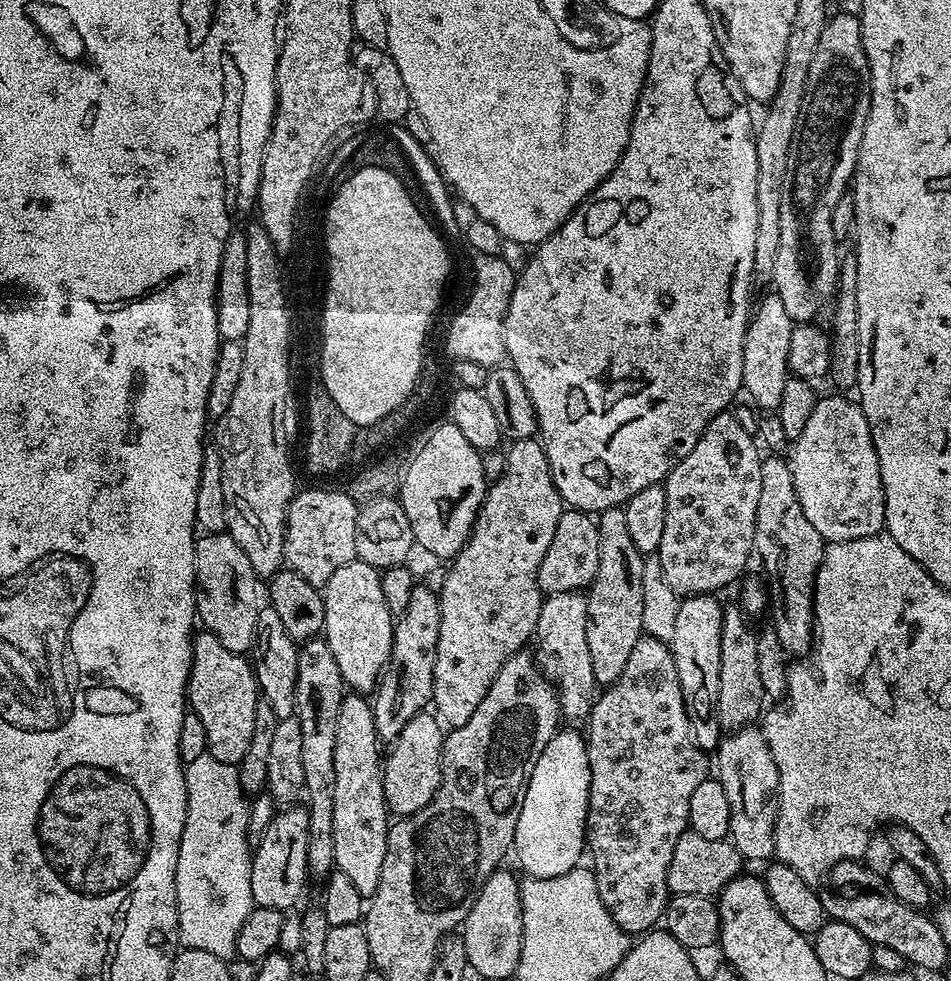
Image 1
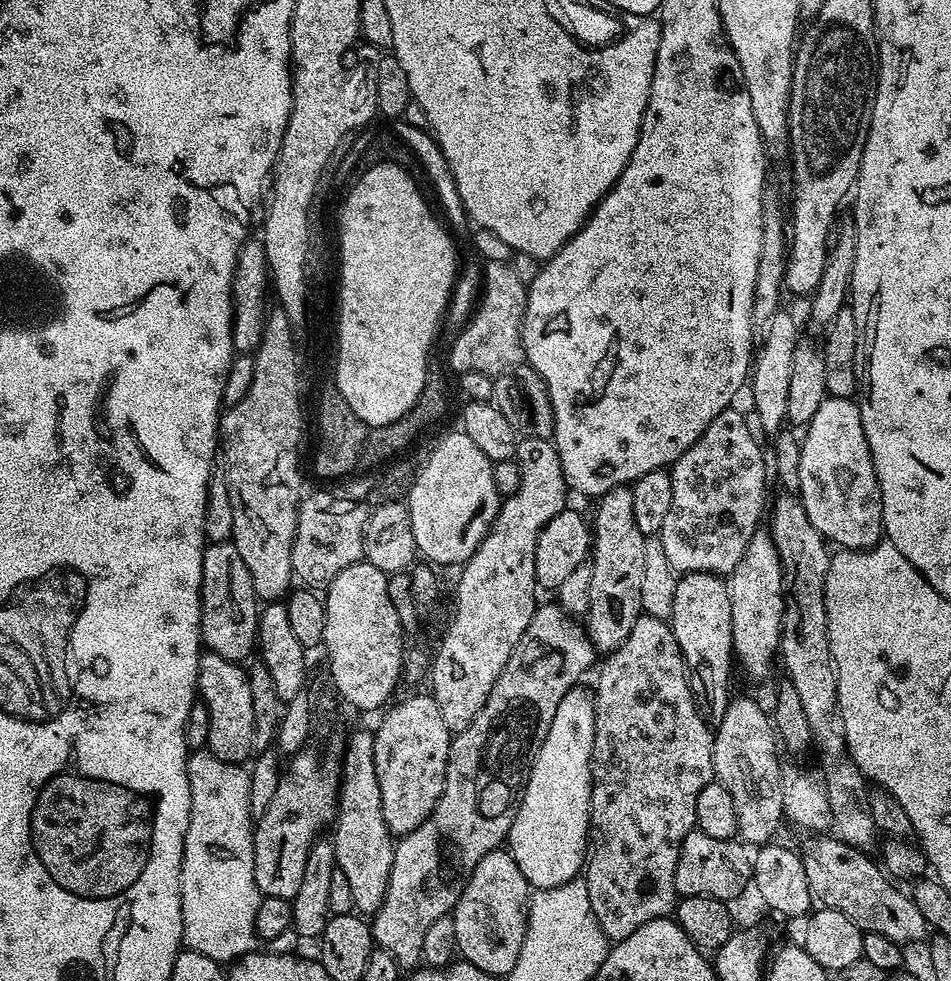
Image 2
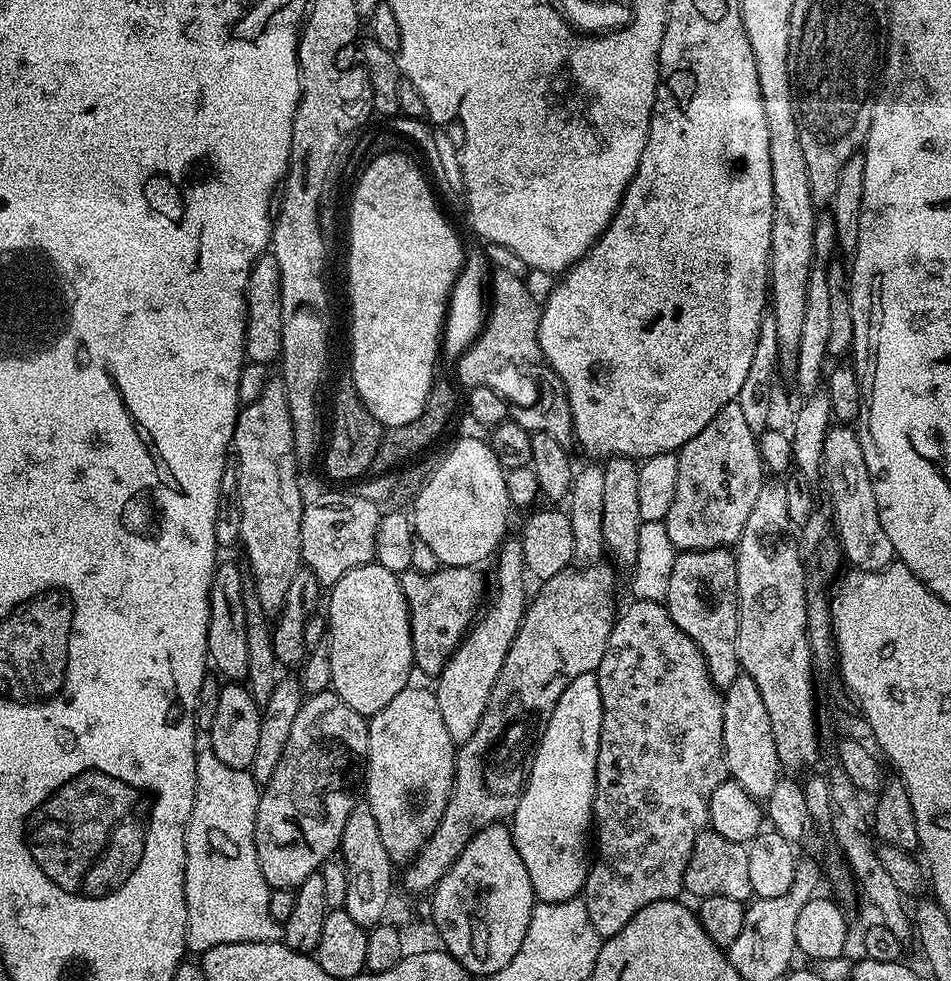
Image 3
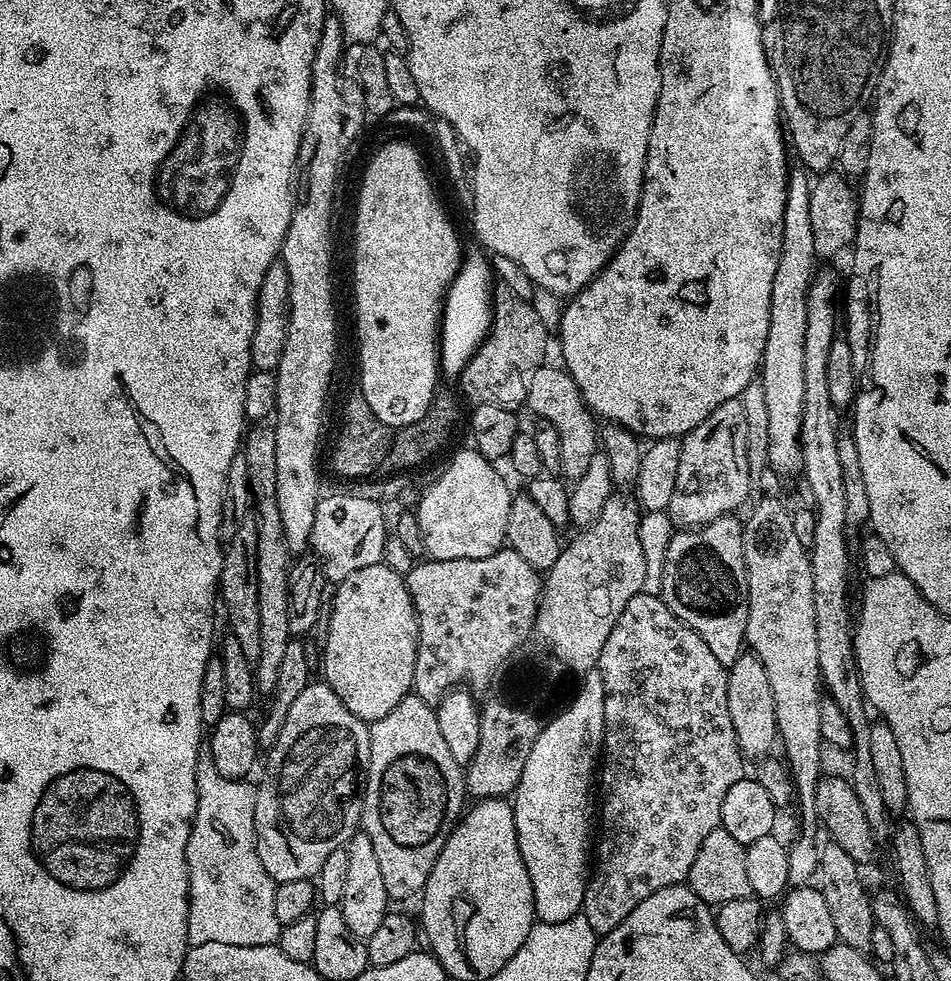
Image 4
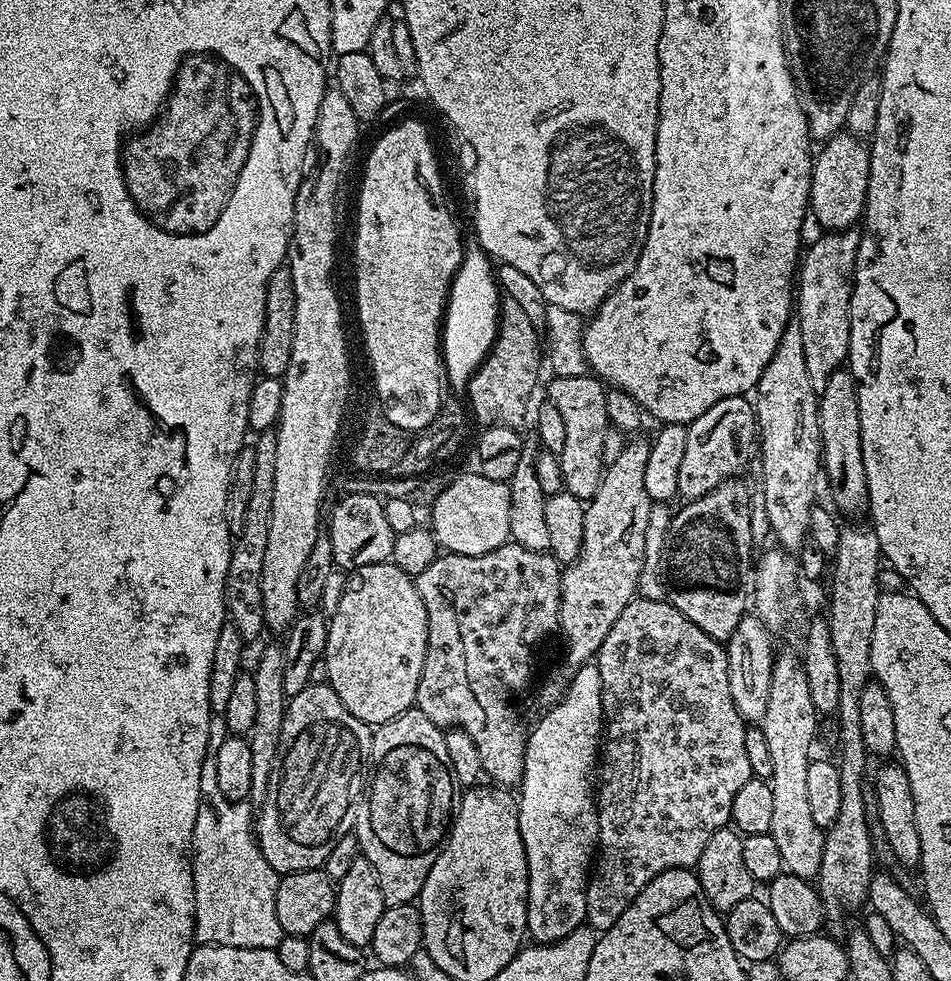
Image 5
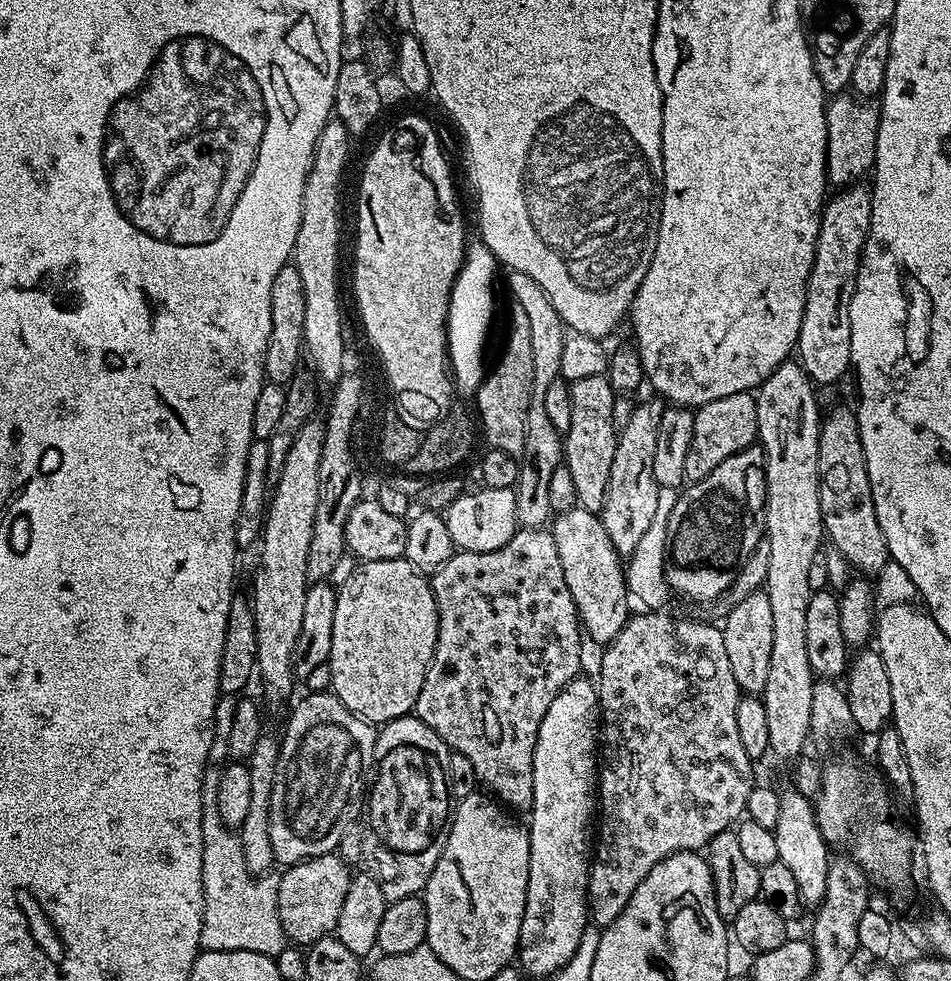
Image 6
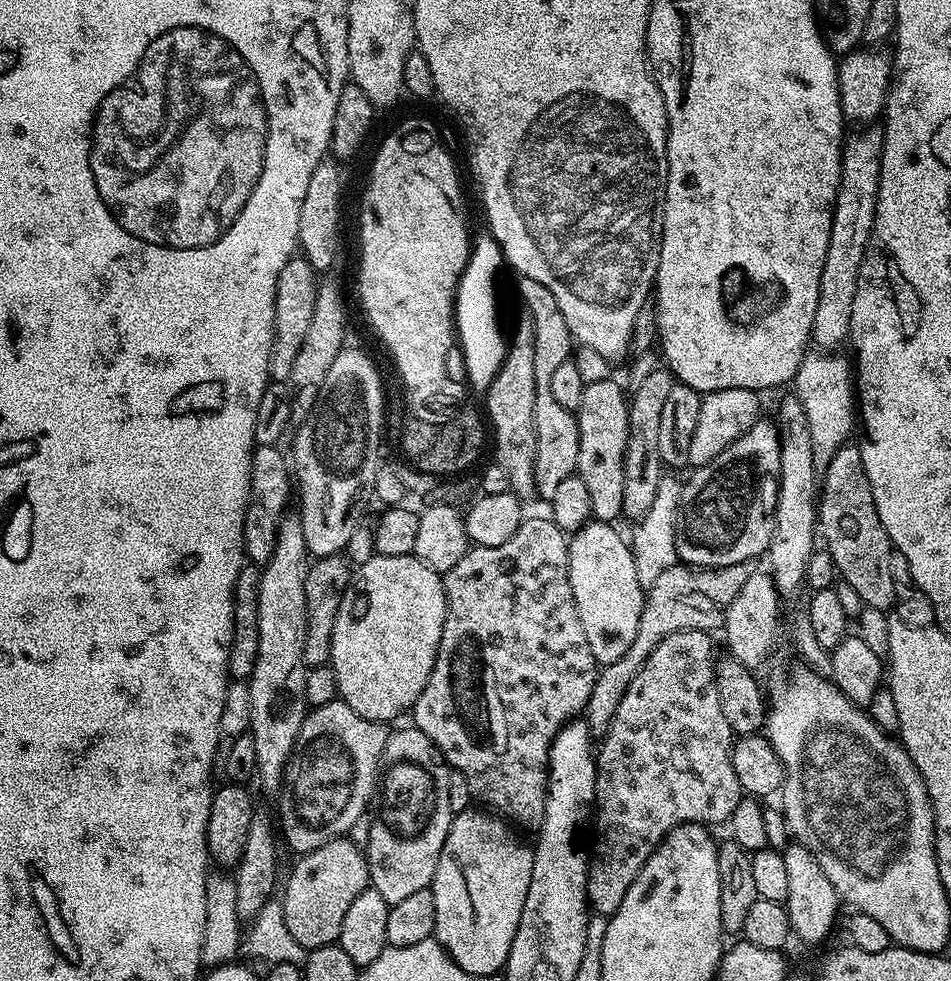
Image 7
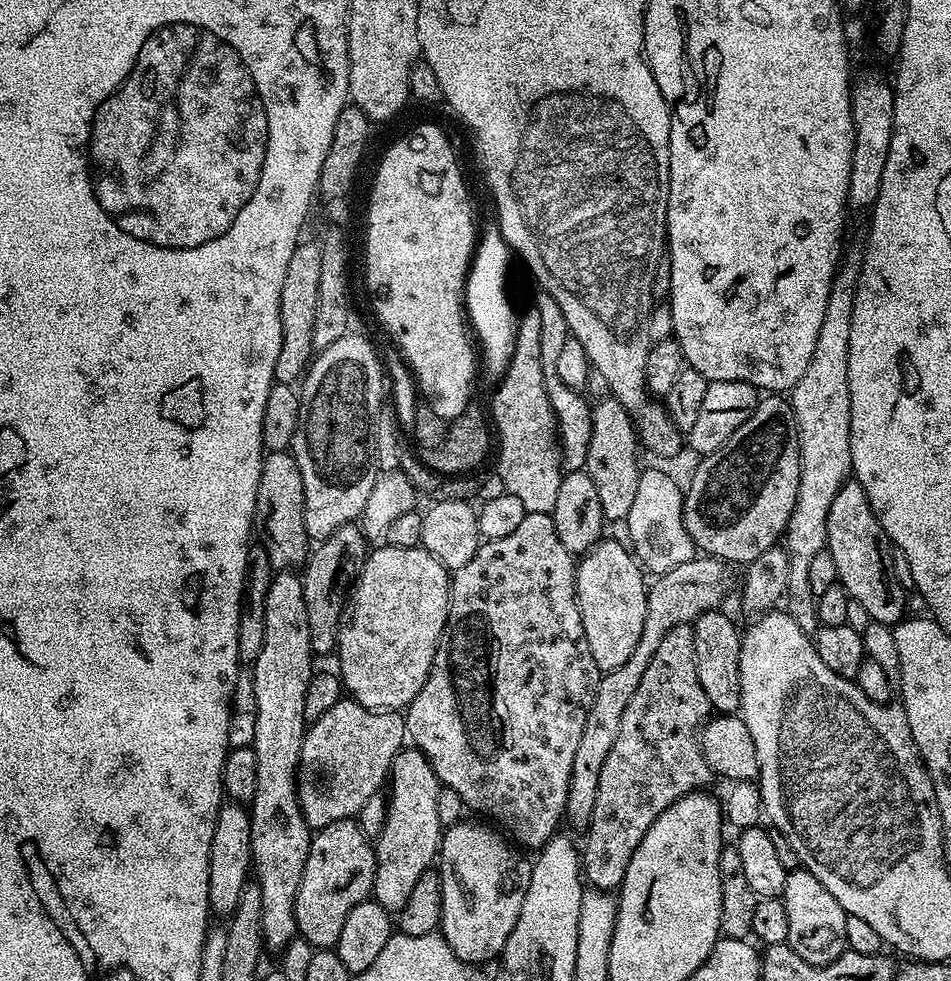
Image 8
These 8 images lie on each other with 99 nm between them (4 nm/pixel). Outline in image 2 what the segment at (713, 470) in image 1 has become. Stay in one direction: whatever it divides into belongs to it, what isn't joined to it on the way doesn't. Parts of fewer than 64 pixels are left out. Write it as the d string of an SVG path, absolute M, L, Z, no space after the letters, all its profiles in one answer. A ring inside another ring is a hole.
M731 407L718 414L718 418L706 426L698 442L671 465L674 498L670 498L670 510L666 513L666 522L662 522L658 539L662 542L662 550L666 550L666 562L670 562L677 574L731 574L734 566L742 562L750 538L754 538L761 527L766 512L766 452L761 444L750 438L744 412L736 411Z

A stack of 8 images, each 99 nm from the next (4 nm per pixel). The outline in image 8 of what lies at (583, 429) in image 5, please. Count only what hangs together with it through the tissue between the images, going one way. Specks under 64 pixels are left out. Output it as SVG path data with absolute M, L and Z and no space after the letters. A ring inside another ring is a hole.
M615 398L597 399L592 404L590 450L586 450L584 468L590 478L594 478L598 502L602 502L605 521L624 522L630 514L630 506L634 503L634 493L638 490L638 478L642 471L636 444L638 448L636 425L632 422L632 415L622 406L622 402Z

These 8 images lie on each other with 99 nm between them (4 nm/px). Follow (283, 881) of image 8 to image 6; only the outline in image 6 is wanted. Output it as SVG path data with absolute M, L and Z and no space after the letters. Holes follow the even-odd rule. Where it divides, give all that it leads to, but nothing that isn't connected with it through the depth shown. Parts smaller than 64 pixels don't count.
M313 418L302 426L298 438L294 438L294 446L290 446L290 454L286 456L286 466L282 466L282 474L271 489L268 500L268 511L264 518L264 530L259 541L260 569L256 572L256 581L252 584L250 603L256 616L256 637L258 638L258 654L256 666L259 679L264 679L264 696L272 704L280 704L292 692L294 677L292 661L298 642L298 634L302 630L302 610L306 603L309 579L306 574L306 554L310 554L310 534L314 534L314 514L320 501L320 454L324 441L324 425Z

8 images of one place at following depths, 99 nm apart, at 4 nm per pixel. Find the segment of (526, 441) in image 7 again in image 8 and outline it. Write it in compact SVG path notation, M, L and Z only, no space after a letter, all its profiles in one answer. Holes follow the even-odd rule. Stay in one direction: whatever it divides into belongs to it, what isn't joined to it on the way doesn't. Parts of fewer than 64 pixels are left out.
M528 306L528 309L523 313L522 311L518 316L519 328L517 330L517 345L514 346L513 358L510 360L508 368L505 370L502 379L496 385L496 393L492 396L492 412L490 408L490 420L496 428L500 431L500 457L496 460L495 471L502 478L504 483L505 492L514 494L514 498L518 498L522 501L522 506L525 512L547 512L552 513L554 510L554 501L558 498L558 486L562 486L562 478L564 477L565 469L562 467L562 457L560 454L560 433L556 431L556 419L554 418L554 410L550 406L550 398L546 394L546 382L544 381L544 375L542 374L542 349L540 343L540 335L538 330L540 328L540 317L538 310L535 306Z

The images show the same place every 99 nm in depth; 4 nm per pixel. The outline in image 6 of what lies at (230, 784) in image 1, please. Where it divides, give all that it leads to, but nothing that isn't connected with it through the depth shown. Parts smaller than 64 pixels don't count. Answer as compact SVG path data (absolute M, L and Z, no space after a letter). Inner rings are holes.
M215 807L204 809L202 818L202 894L204 921L200 947L204 950L254 950L254 954L276 957L286 947L278 918L278 880L275 875L259 878L246 870L239 835L220 822Z

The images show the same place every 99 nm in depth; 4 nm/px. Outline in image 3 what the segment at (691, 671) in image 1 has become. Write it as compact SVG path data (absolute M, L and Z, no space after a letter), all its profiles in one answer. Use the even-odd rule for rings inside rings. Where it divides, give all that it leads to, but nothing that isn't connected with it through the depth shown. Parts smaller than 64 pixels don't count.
M727 547L698 550L697 552L680 552L674 562L674 568L670 570L670 586L668 587L666 607L672 621L674 621L674 623L678 625L694 643L696 643L698 650L702 650L702 658L706 662L712 683L721 690L728 688L730 682L734 682L734 678L738 678L742 675L740 663L738 662L738 654L736 653L736 639L738 638L738 574L736 573L735 555L733 555Z

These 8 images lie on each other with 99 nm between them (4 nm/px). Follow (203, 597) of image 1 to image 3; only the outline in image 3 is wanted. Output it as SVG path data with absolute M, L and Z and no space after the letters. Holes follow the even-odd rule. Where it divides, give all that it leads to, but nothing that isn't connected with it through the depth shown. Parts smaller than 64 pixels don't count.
M217 563L216 572L212 575L212 589L208 595L210 602L208 659L211 667L213 669L216 667L215 671L228 682L247 681L250 666L250 654L246 651L246 608L244 606L246 589L241 580L238 565Z

